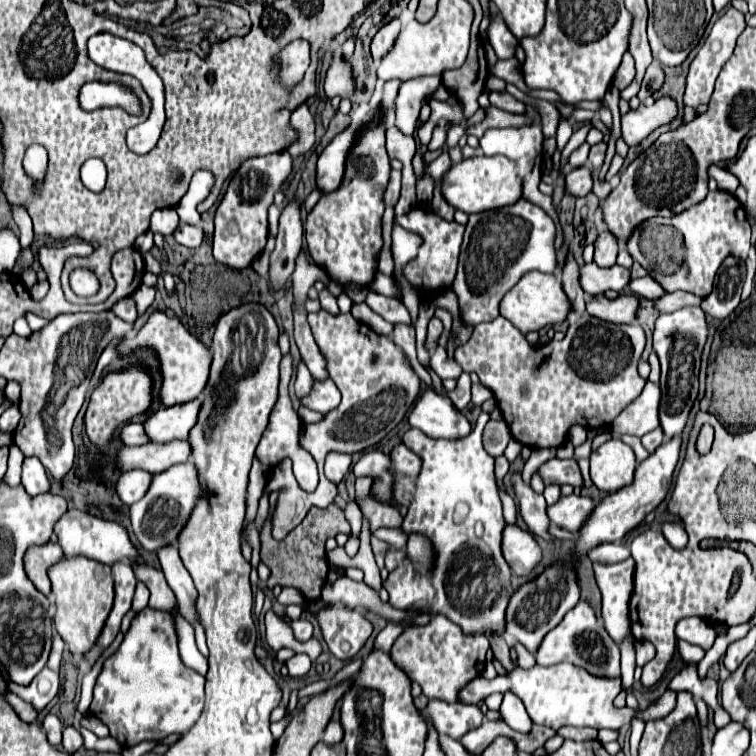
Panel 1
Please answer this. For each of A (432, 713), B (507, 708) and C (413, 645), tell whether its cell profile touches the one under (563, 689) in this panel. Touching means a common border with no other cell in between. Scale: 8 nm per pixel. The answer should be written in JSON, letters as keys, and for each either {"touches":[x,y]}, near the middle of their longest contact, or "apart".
{"A":{"touches":[469,703]},"B":{"touches":[522,703]},"C":{"touches":[466,684]}}

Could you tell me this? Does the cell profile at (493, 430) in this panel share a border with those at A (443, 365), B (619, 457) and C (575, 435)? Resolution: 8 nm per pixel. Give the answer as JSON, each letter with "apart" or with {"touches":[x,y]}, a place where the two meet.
{"A":"apart","B":"apart","C":"apart"}

